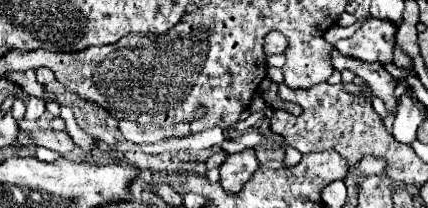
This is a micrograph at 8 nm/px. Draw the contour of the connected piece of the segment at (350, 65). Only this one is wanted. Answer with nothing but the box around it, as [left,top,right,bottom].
[332,50,396,110]

